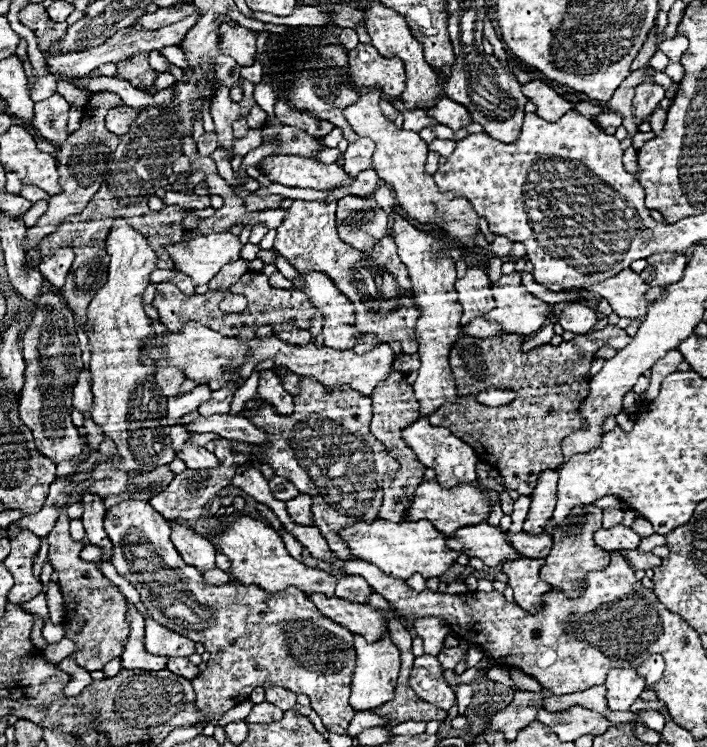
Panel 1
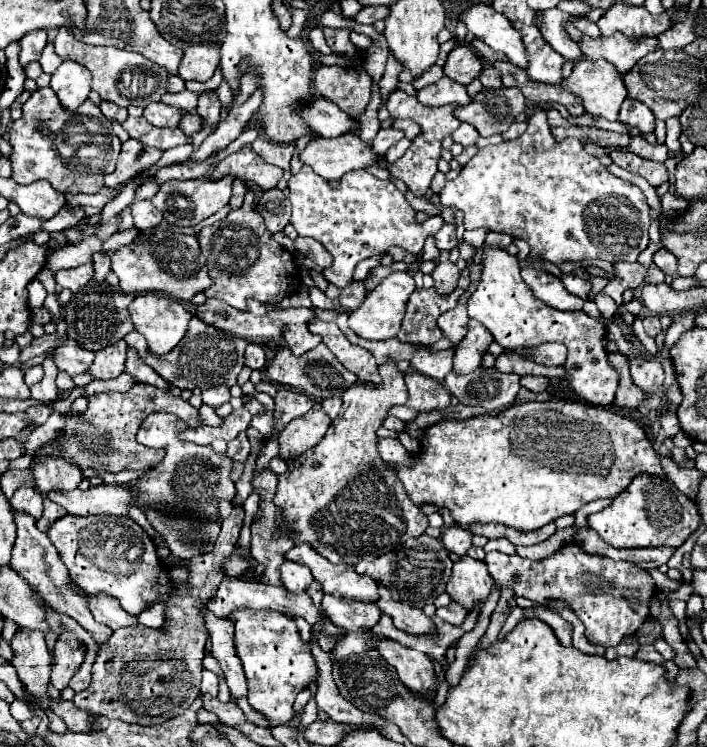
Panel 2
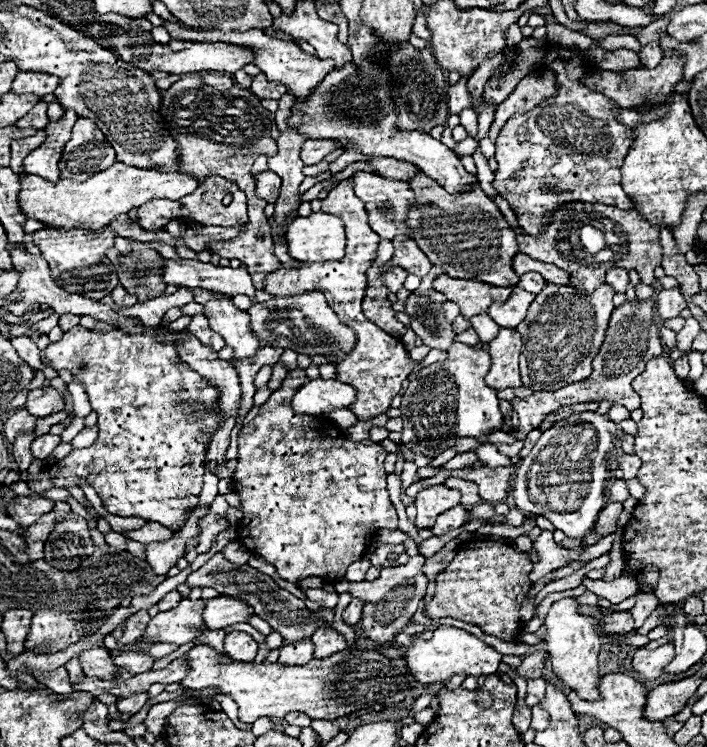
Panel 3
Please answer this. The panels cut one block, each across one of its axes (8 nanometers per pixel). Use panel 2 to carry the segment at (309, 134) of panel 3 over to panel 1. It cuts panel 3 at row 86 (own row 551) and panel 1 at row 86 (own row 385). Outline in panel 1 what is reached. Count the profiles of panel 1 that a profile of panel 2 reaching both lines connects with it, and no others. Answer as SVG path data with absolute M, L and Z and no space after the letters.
M358 44L348 52L348 74L354 88L380 86L386 96L398 98L404 90L404 62L380 56L372 44Z

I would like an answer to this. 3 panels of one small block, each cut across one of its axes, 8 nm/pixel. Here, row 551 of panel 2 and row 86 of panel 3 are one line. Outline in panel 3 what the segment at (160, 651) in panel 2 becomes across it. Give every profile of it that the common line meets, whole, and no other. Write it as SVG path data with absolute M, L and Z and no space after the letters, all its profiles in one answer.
M206 72L204 74L204 82L210 84L210 86L214 86L214 88L218 88L218 90L226 90L226 88L234 86L234 80L230 76L216 74L216 72Z

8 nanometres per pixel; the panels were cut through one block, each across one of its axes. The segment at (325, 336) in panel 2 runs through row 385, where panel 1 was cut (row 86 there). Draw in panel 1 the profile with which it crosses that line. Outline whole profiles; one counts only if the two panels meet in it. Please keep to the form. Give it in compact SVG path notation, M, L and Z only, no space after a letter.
M378 86L370 88L366 94L360 96L360 100L352 106L344 108L344 116L348 124L354 128L358 136L372 138L376 144L374 156L372 156L372 166L378 172L380 180L386 182L392 192L398 198L398 204L404 208L404 212L418 220L420 224L434 224L438 230L446 232L446 238L454 246L476 246L474 234L478 232L478 214L470 208L470 202L462 196L448 196L442 192L434 178L424 172L426 156L428 156L428 146L426 142L412 130L398 130L394 122L388 122L382 112L380 112L380 102L382 90Z

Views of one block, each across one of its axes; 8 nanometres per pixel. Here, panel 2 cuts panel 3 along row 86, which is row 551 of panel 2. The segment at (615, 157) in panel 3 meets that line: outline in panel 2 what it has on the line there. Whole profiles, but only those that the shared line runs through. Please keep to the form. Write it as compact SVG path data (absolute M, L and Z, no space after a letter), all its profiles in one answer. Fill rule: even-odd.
M566 544L554 556L532 562L520 556L506 556L500 552L486 554L490 576L504 588L514 580L514 596L524 596L536 604L546 606L548 600L566 602L586 626L586 638L604 648L620 644L620 640L634 636L636 630L652 616L650 604L656 592L652 576L642 570L642 586L638 570L630 562L614 562L606 556L588 554L578 544ZM612 584L612 588L608 588ZM640 588L640 590L638 590Z

